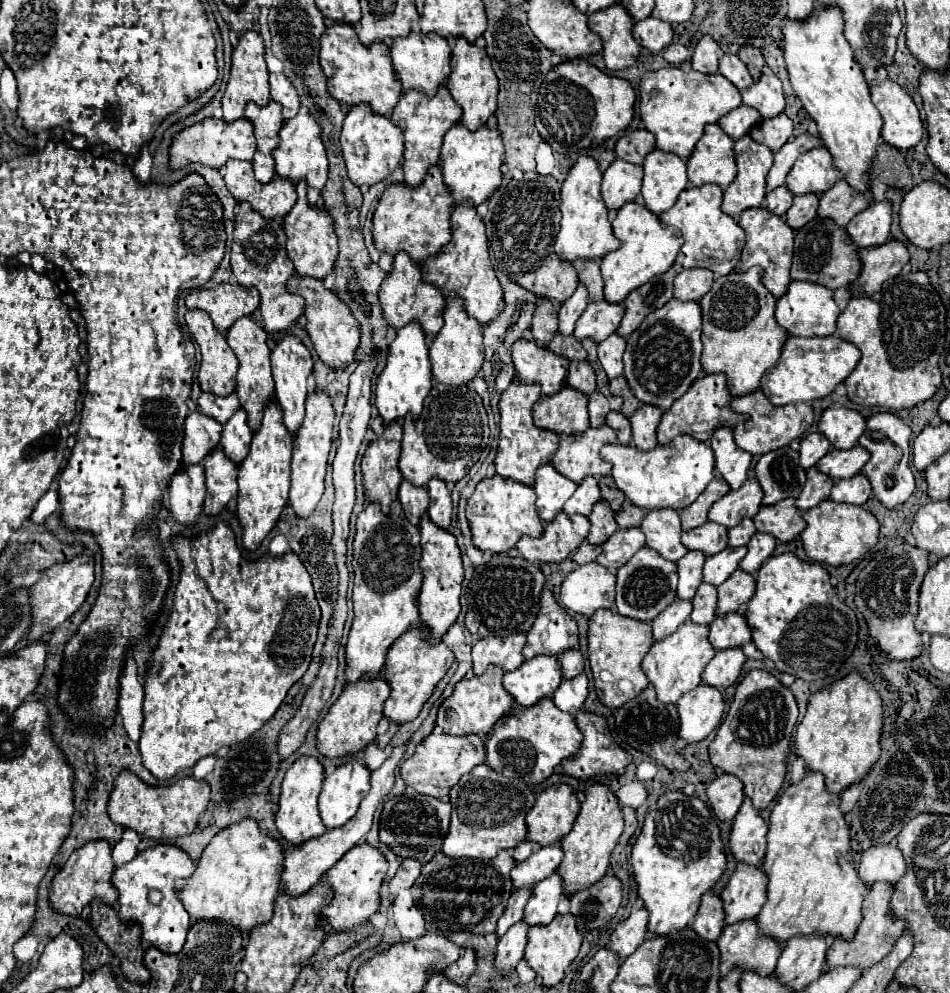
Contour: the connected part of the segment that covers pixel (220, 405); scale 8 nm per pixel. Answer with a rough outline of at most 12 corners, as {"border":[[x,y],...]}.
{"border":[[202,393],[198,407],[224,425],[240,407],[236,393]]}

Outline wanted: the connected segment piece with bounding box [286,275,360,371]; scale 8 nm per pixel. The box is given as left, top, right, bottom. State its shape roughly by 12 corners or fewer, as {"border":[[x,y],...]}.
{"border":[[294,275],[306,331],[334,371],[354,363],[360,325],[322,281]]}

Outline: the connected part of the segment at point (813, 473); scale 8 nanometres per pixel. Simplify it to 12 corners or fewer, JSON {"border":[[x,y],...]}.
{"border":[[816,467],[808,469],[802,493],[796,499],[800,511],[828,499],[834,481]]}

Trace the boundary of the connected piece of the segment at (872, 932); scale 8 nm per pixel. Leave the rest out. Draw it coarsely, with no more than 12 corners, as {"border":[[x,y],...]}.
{"border":[[876,883],[852,941],[836,939],[826,969],[880,963],[904,933],[888,911],[892,887]]}

